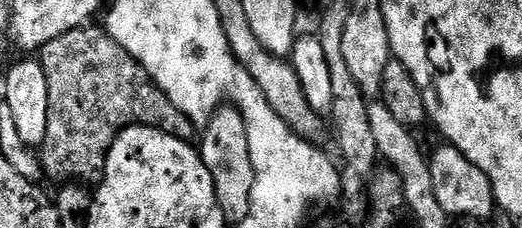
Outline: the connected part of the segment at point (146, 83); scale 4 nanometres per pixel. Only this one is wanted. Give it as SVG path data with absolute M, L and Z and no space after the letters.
M88 24L85 26L80 26L79 29L74 30L73 32L65 32L61 36L57 36L57 40L49 40L49 44L45 44L41 51L41 61L43 64L43 71L45 72L45 82L49 84L49 120L47 121L47 127L45 128L45 140L43 141L43 145L41 147L41 153L43 153L43 170L48 174L49 177L52 178L55 182L61 182L59 184L71 184L76 180L83 180L79 178L95 178L98 179L100 175L103 173L103 169L105 168L105 164L107 163L107 157L109 156L109 152L113 148L113 144L115 143L115 137L122 132L122 130L128 130L131 126L151 126L154 130L160 130L161 132L165 132L169 136L173 136L174 138L180 138L182 142L191 142L194 139L194 134L197 134L197 127L195 123L189 120L189 116L185 116L185 112L181 112L181 108L177 108L177 104L173 104L173 100L169 100L169 96L165 96L165 92L161 92L161 88L158 84L152 80L149 76L149 72L145 72L145 68L131 55L128 50L125 48L121 48L121 44L117 44L117 40L113 40L111 35L107 33L106 29L100 28L99 30L95 27L95 24Z

